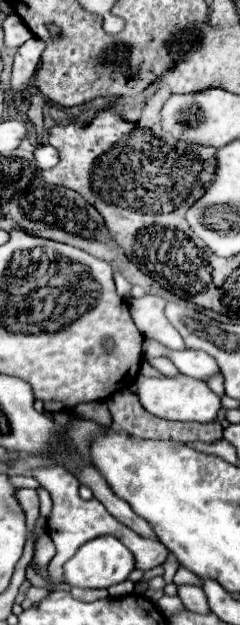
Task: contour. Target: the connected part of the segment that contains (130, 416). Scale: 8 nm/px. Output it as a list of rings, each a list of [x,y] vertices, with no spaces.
[[[122,390],[118,392],[116,396],[108,398],[106,400],[110,412],[112,412],[112,418],[114,418],[114,424],[128,432],[130,436],[134,438],[146,438],[146,440],[172,440],[172,442],[190,442],[190,440],[202,440],[202,442],[214,442],[214,440],[220,440],[222,438],[222,426],[220,424],[200,424],[200,422],[170,422],[170,420],[162,420],[158,416],[152,416],[150,412],[146,412],[140,402],[138,402],[138,396],[132,394],[130,390]]]

